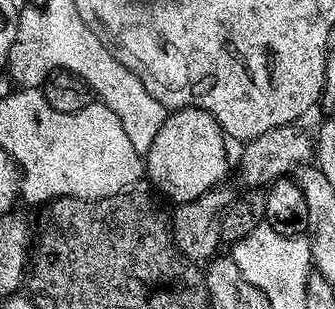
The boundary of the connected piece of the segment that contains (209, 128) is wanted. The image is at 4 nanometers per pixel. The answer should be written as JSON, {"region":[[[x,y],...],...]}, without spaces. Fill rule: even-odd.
{"region":[[[188,106],[165,116],[161,130],[145,155],[147,180],[175,204],[192,202],[221,184],[228,171],[228,139],[209,112]]]}

